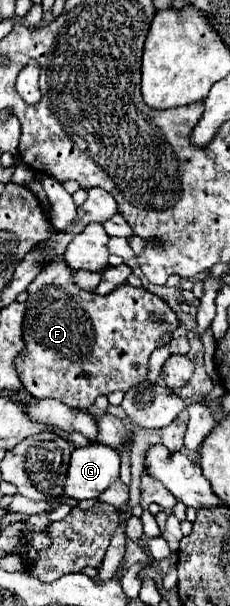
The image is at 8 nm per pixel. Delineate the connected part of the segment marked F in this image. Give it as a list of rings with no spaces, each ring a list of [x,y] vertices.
[[[58,256],[52,261],[52,267],[44,269],[44,275],[38,275],[36,279],[28,285],[28,299],[26,299],[26,315],[24,315],[24,349],[20,355],[16,355],[16,373],[24,385],[26,391],[30,391],[34,397],[52,397],[52,399],[58,399],[70,407],[84,407],[88,409],[98,395],[110,395],[112,391],[128,391],[132,387],[136,387],[138,383],[142,383],[146,379],[146,371],[148,371],[148,359],[150,359],[150,353],[162,345],[162,337],[168,333],[168,341],[170,341],[170,335],[172,331],[178,327],[178,317],[176,313],[156,295],[148,293],[146,289],[136,289],[128,283],[120,285],[118,289],[114,289],[112,293],[108,295],[98,295],[98,293],[88,293],[88,291],[80,291],[74,283],[72,283],[72,272],[63,256]]]

